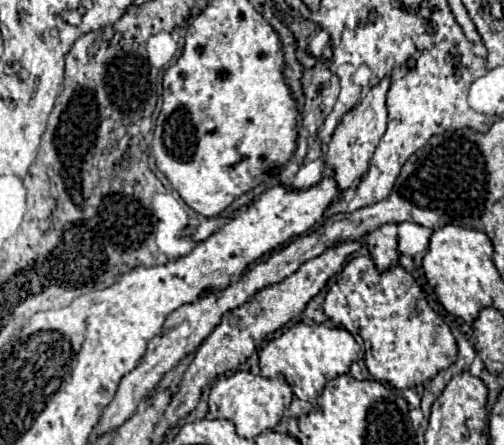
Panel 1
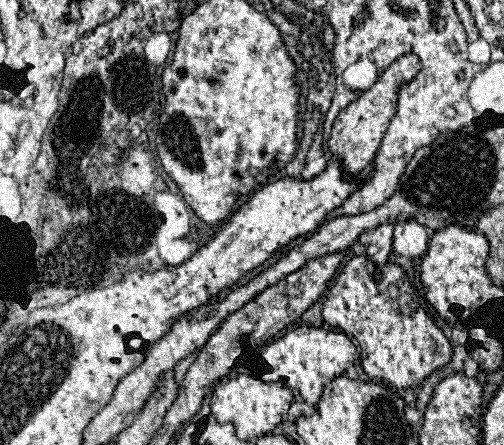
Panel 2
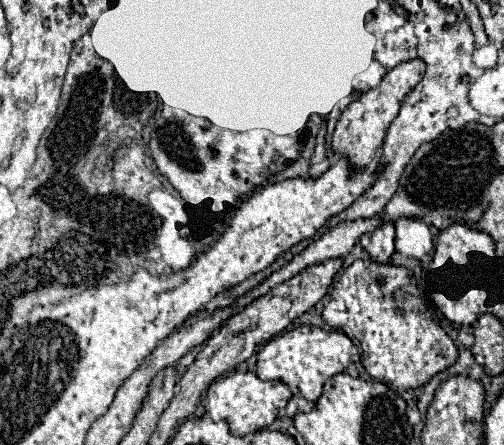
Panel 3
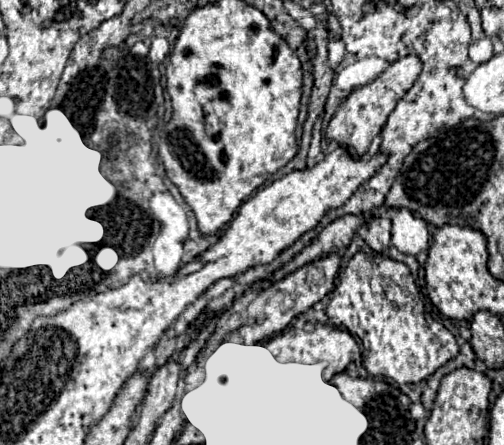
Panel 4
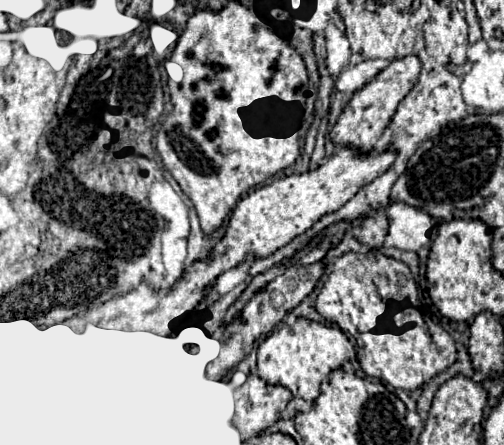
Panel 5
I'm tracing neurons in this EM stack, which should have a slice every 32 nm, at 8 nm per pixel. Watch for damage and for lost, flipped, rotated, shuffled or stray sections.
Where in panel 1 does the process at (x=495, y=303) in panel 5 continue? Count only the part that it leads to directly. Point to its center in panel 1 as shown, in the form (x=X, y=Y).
(x=461, y=268)

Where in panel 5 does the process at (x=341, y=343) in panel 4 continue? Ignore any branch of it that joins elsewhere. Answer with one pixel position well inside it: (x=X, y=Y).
(x=302, y=356)

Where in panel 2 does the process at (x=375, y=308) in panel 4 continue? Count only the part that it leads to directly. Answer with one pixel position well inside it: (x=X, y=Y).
(x=398, y=344)

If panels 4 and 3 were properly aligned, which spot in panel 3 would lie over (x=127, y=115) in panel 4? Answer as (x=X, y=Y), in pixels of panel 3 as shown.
(x=124, y=116)

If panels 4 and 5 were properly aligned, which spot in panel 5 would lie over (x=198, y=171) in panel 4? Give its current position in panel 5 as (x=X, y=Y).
(x=194, y=163)

